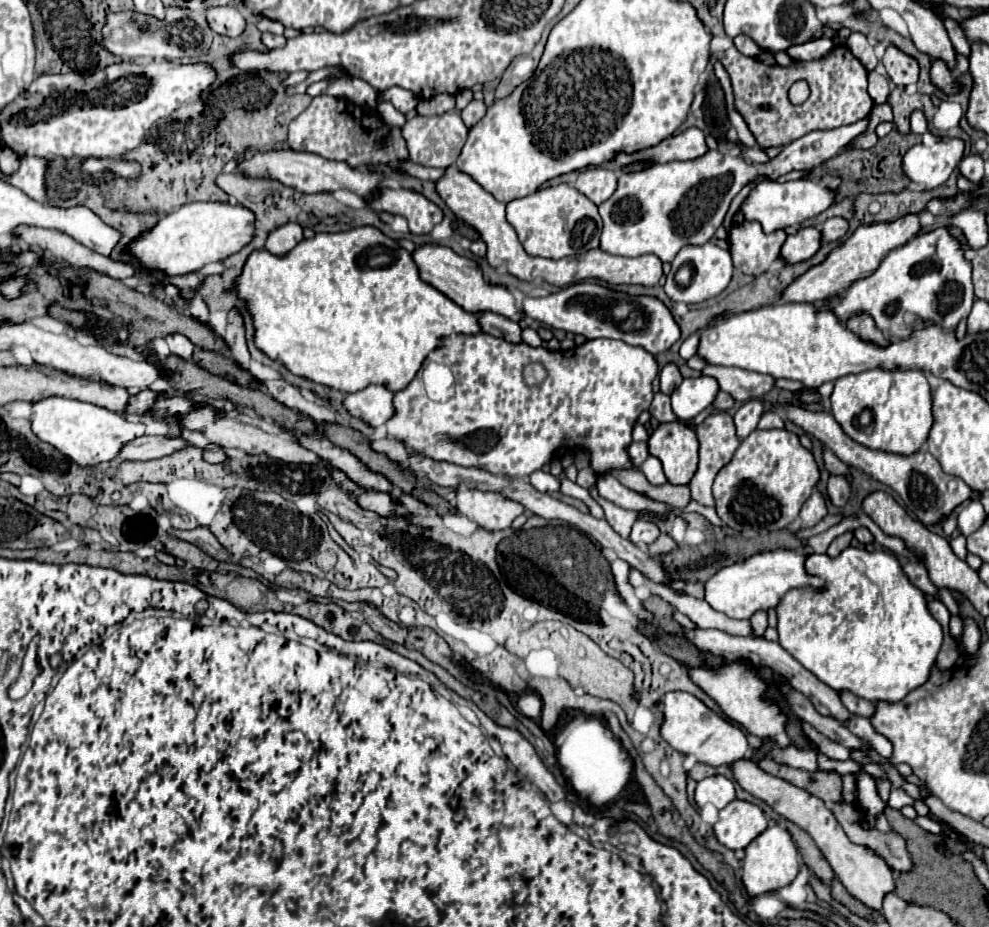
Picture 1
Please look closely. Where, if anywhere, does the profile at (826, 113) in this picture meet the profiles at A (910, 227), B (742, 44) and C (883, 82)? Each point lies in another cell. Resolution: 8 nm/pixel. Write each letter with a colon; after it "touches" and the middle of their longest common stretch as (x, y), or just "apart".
A: apart
B: touches (743, 53)
C: touches (868, 90)

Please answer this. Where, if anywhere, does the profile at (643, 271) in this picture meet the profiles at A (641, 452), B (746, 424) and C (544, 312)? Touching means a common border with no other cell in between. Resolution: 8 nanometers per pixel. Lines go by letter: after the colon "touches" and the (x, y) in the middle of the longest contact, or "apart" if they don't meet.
A: apart
B: apart
C: touches (576, 282)

